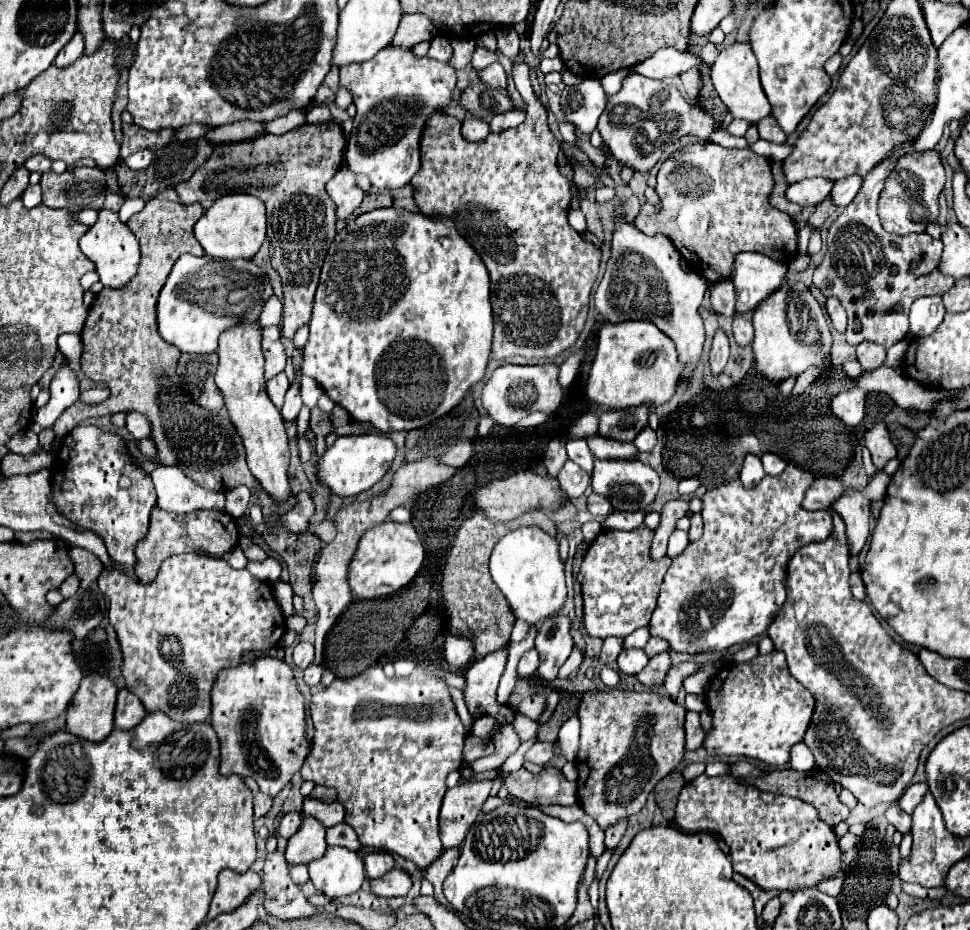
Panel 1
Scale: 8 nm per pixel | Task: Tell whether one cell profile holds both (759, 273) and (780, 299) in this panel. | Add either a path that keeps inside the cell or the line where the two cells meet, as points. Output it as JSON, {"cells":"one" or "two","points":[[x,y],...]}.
{"cells":"two","points":[[749,316],[753,314],[754,309],[772,291],[776,291],[778,287],[781,287],[781,284],[786,282]]}

